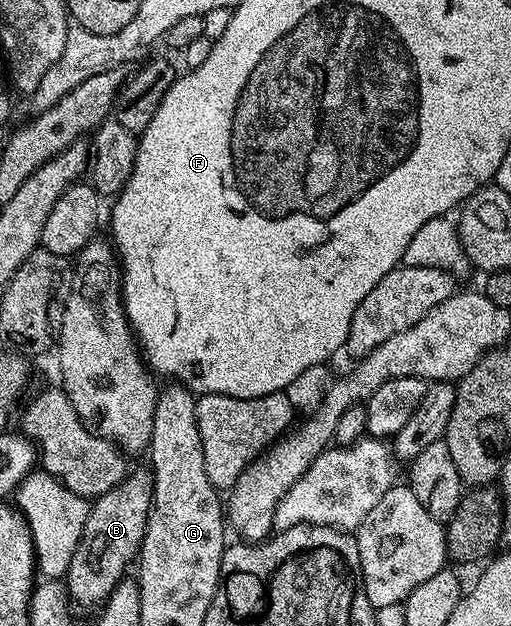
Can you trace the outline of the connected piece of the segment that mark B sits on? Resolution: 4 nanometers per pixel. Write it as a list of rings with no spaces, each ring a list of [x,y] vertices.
[[[132,469],[118,485],[90,503],[85,528],[81,532],[77,552],[73,552],[65,579],[72,603],[98,607],[107,601],[115,585],[128,573],[127,565],[130,562],[132,565],[139,557],[154,491],[155,479],[150,469]]]

